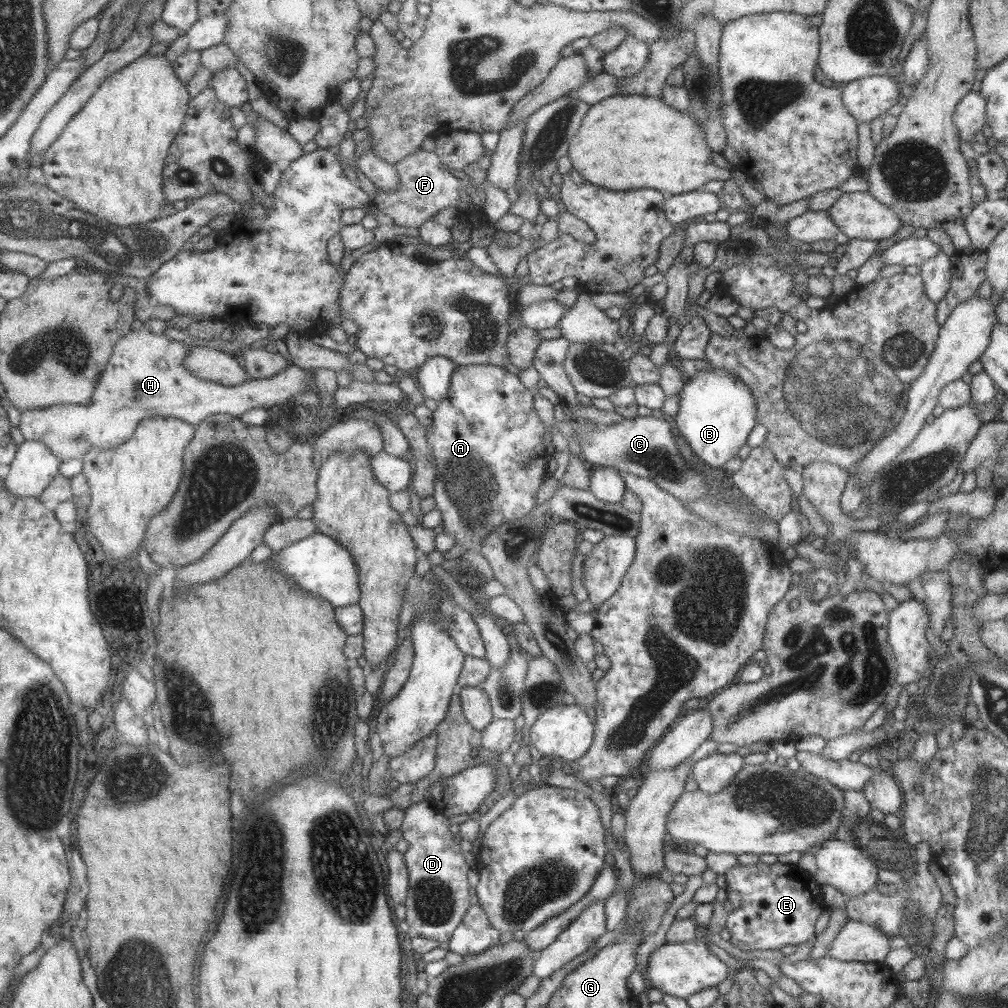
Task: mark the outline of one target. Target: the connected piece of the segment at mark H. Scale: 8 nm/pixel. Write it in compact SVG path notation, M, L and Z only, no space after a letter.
M143 328L133 331L116 344L112 360L101 375L90 404L61 404L29 410L21 414L19 429L25 440L43 442L61 462L69 462L75 458L84 460L92 448L111 450L127 442L146 418L172 416L196 427L213 414L237 417L253 408L269 410L306 388L318 392L306 369L291 364L271 378L250 381L237 388L221 388L221 385L201 380L190 370L185 370L182 358L189 347L163 333L157 335Z

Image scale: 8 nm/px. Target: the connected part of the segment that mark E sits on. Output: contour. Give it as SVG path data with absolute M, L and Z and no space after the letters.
M760 861L745 866L737 864L725 872L724 878L726 900L733 907L728 912L724 926L730 933L728 941L739 950L775 950L775 948L778 949L787 944L796 946L801 942L811 940L818 916L827 910L818 881L797 864L781 864L778 861L770 865Z

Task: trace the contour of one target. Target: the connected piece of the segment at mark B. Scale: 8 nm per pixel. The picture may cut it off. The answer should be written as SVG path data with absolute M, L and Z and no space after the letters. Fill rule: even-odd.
M724 370L698 372L678 392L678 402L675 428L707 468L723 468L725 462L746 444L751 427L756 425L757 411L750 389Z

